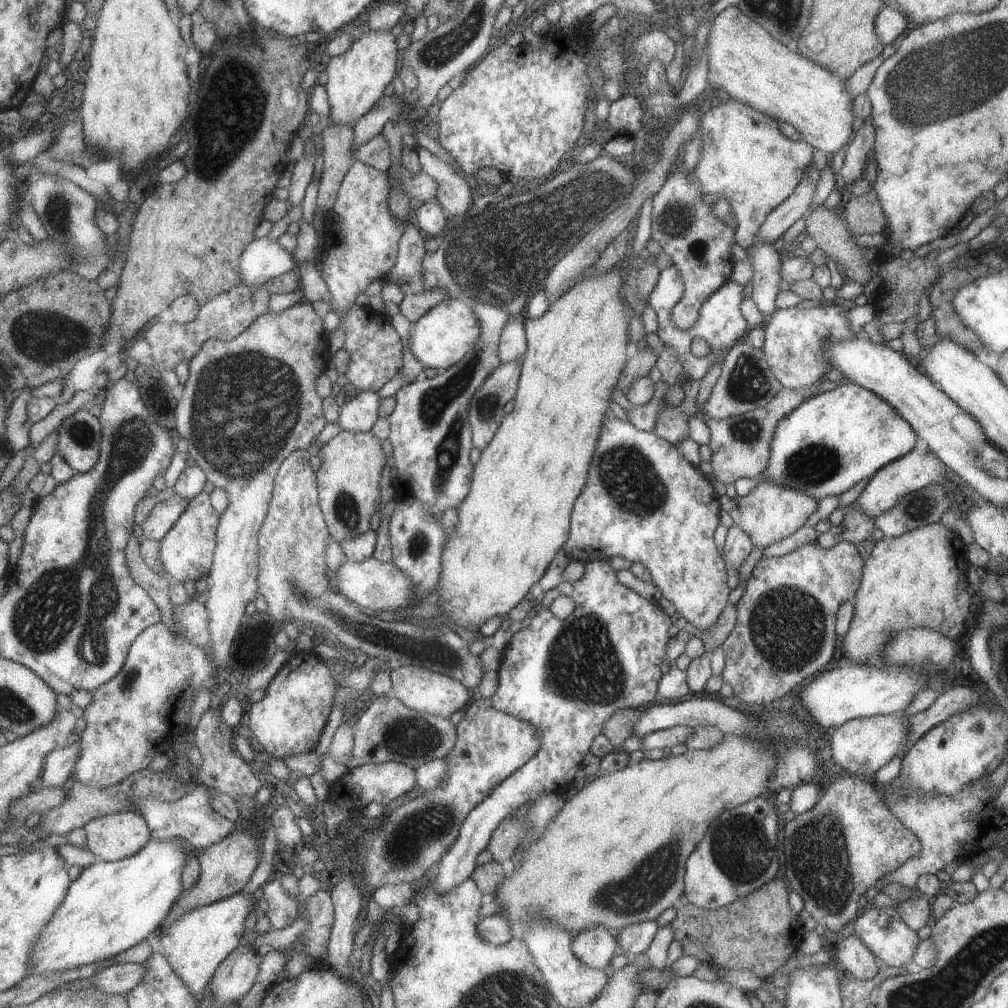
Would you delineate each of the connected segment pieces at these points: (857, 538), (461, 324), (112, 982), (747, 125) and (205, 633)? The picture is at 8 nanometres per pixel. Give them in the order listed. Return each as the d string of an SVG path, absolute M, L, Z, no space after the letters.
M851 504L841 524L838 527L830 527L827 532L818 535L815 541L824 549L835 546L841 541L850 542L858 550L859 556L867 560L874 545L873 524L874 519L864 515Z
M445 298L416 321L411 322L410 351L423 367L444 370L454 365L473 348L479 333L480 322L473 309L455 299Z
M121 963L107 967L90 978L91 987L99 986L103 991L128 995L144 979L146 966L141 963Z
M731 98L707 109L700 123L703 143L695 176L702 194L723 197L731 205L738 224L736 243L747 250L765 217L797 186L803 169L811 163L813 147L802 138L791 140L777 128L774 118Z
M195 600L188 602L186 605L183 605L181 608L179 608L179 611L176 612L174 608L174 612L176 614L175 620L179 622L180 627L183 629L183 632L188 634L188 637L196 644L196 645L201 645L202 647L208 648L210 642L211 642L211 637L212 637L212 632L210 629L210 612L208 611L208 606L206 605L206 602L197 602Z

